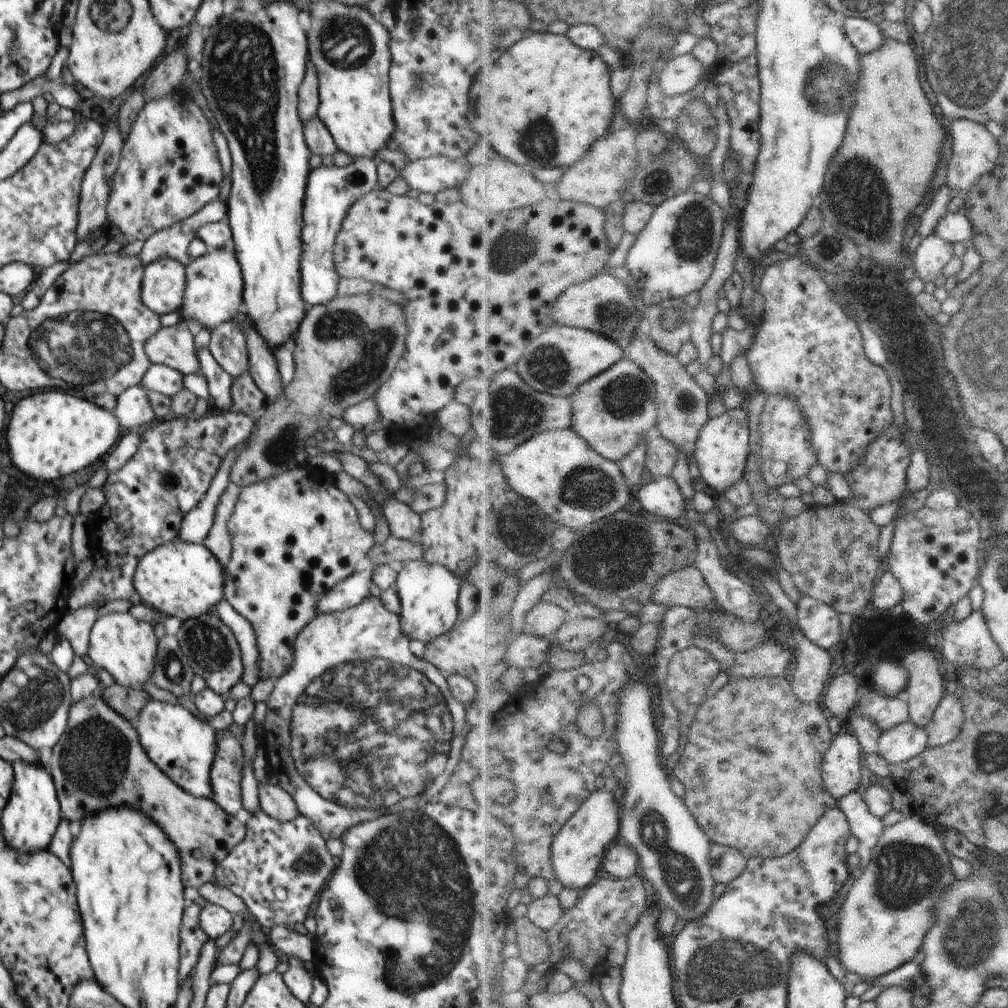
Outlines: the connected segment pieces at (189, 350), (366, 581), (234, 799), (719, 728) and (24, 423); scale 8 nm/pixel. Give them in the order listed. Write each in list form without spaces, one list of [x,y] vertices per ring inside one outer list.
[[[180,320],[173,326],[157,330],[146,343],[145,352],[151,364],[168,366],[183,375],[196,374],[201,372],[201,365],[194,341],[186,320]]]
[[[364,570],[336,583],[327,594],[316,602],[316,614],[348,610],[370,595],[373,571]]]
[[[229,728],[216,731],[216,760],[212,762],[210,771],[212,800],[232,816],[236,816],[243,808],[240,788],[244,768],[243,752],[241,741]]]
[[[784,674],[778,677],[754,676],[754,678],[740,678],[728,683],[716,696],[703,702],[696,714],[690,742],[686,754],[682,756],[680,764],[674,768],[672,778],[682,780],[688,786],[688,806],[696,812],[700,826],[710,834],[713,842],[720,842],[738,848],[744,852],[750,861],[752,858],[780,858],[798,850],[811,835],[814,827],[830,812],[839,806],[839,800],[828,790],[824,778],[823,766],[827,752],[835,742],[835,735],[830,730],[830,720],[824,714],[823,702],[805,703],[797,694],[792,679]]]
[[[58,389],[22,398],[14,406],[7,428],[6,442],[14,466],[46,482],[102,461],[120,438],[120,423],[113,412]]]

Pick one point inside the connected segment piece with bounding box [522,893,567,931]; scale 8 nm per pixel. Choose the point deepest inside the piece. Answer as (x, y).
(548, 911)

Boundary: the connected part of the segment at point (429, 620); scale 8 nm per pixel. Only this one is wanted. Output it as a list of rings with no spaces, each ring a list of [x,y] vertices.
[[[423,559],[407,562],[404,568],[398,569],[394,584],[400,601],[400,624],[404,636],[410,640],[419,640],[422,644],[430,644],[439,636],[445,636],[458,622],[458,597],[462,579],[448,568],[437,564],[426,564]]]

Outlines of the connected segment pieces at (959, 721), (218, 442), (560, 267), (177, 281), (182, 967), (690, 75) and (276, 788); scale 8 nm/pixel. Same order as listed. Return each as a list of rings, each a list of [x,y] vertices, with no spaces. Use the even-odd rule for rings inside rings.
[[[950,694],[944,696],[944,700],[935,711],[934,718],[925,727],[928,734],[928,748],[946,746],[956,738],[962,729],[964,722],[964,710],[962,701],[958,696]]]
[[[228,411],[225,414],[209,416],[170,416],[157,419],[140,432],[139,445],[134,456],[120,470],[109,473],[106,482],[101,487],[106,496],[106,503],[101,508],[102,516],[112,518],[112,510],[114,510],[114,522],[122,530],[118,530],[120,534],[110,546],[92,546],[92,574],[88,576],[84,584],[73,588],[68,600],[69,611],[75,611],[90,604],[105,605],[106,601],[114,602],[115,600],[128,600],[131,607],[142,603],[133,584],[140,559],[158,546],[179,538],[180,524],[184,515],[204,498],[222,460],[228,456],[228,452],[232,452],[232,448],[237,448],[246,442],[250,432],[254,430],[254,424],[256,424],[256,419],[252,416]]]
[[[380,188],[371,190],[368,194],[358,198],[348,209],[336,236],[333,259],[337,273],[340,278],[368,280],[403,294],[406,300],[400,304],[400,308],[404,313],[406,326],[408,326],[406,352],[400,358],[396,370],[392,372],[392,376],[376,390],[373,396],[374,402],[376,402],[376,406],[380,410],[378,422],[376,422],[374,429],[368,428],[361,431],[367,436],[373,430],[384,428],[384,432],[390,435],[391,444],[408,443],[409,445],[414,440],[414,442],[418,442],[418,446],[422,446],[422,442],[424,442],[422,434],[426,434],[426,422],[420,428],[418,423],[420,416],[434,415],[435,412],[448,406],[452,399],[455,398],[456,388],[464,380],[478,376],[485,376],[491,379],[504,369],[517,367],[532,341],[539,339],[554,325],[554,310],[558,306],[560,296],[571,286],[590,280],[593,276],[606,270],[606,266],[608,266],[608,262],[612,258],[612,244],[610,244],[610,238],[608,238],[608,232],[606,231],[609,221],[607,209],[598,208],[588,202],[568,201],[560,198],[555,193],[544,200],[544,202],[539,202],[525,209],[518,208],[518,210],[503,213],[479,211],[474,207],[470,207],[459,198],[454,203],[448,204],[444,202],[422,204],[417,198],[408,195],[394,195]]]
[[[168,256],[145,265],[142,279],[142,302],[162,316],[179,312],[186,290],[186,272],[182,262]]]
[[[193,902],[187,903],[183,910],[179,944],[179,986],[193,975],[192,972],[198,962],[201,948],[204,942],[210,939],[198,922],[200,910],[201,907]]]
[[[694,53],[674,57],[662,72],[662,88],[669,97],[691,93],[703,80],[706,72],[703,61]]]
[[[271,780],[268,784],[259,784],[257,787],[260,808],[274,820],[292,822],[300,815],[294,798],[276,782]]]

